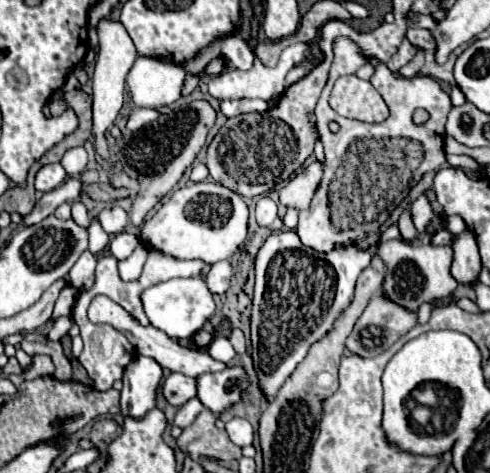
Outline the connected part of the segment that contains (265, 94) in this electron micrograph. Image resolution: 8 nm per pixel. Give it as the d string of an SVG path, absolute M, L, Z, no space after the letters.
M295 43L295 45L289 45L281 57L279 57L279 63L273 67L273 69L265 69L261 61L255 61L255 67L247 73L239 71L239 69L233 69L233 67L227 67L223 73L219 75L213 75L209 79L209 93L217 99L263 99L263 101L271 101L273 97L277 97L283 89L285 89L285 75L295 67L295 63L301 63L309 53L309 45L307 43Z

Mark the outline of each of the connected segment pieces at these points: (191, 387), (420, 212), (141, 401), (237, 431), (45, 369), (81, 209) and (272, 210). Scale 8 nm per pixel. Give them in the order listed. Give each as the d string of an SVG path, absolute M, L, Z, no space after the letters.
M171 373L165 379L165 383L163 383L163 397L173 407L185 405L195 395L197 395L197 383L195 383L195 379L187 377L183 373Z
M425 197L415 201L415 205L413 205L413 223L415 223L417 231L423 231L429 225L429 221L433 219L433 215L435 213L433 213L433 209L431 209L431 205Z
M135 355L135 361L123 371L121 389L121 413L131 417L143 417L155 407L155 389L163 377L161 365L143 355Z
M233 417L231 421L225 423L225 433L239 447L245 447L245 445L253 443L253 427L251 427L251 423L247 419Z
M35 355L31 367L27 367L23 371L23 377L25 379L37 379L43 375L53 375L53 371L55 371L55 365L47 355Z
M77 201L77 203L73 203L73 205L71 205L71 209L73 209L73 221L75 221L77 225L89 227L89 215L87 215L87 209L85 209L85 205Z
M261 197L257 201L257 209L255 209L255 219L259 227L269 227L277 217L277 203L271 201L269 197Z

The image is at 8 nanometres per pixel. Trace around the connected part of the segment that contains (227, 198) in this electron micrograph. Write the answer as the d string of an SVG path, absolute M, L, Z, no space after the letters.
M193 183L171 193L141 229L143 243L177 259L203 259L215 263L231 259L247 237L249 209L235 191L219 183Z

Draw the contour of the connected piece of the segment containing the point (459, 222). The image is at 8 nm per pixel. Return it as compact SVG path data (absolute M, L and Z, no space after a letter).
M453 215L453 217L447 217L447 231L451 233L451 235L461 235L463 231L465 231L467 227L465 227L465 221L459 217L459 215Z

